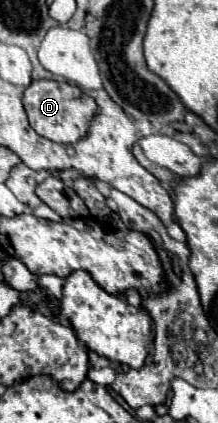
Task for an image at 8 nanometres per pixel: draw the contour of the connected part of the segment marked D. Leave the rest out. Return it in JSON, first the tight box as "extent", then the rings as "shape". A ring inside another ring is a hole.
{"extent":[23,79,97,143],"shape":[[[53,79],[33,81],[23,93],[23,107],[27,111],[29,125],[41,137],[55,143],[77,143],[79,139],[87,137],[91,119],[97,115],[97,103],[91,95],[81,91],[77,85]]]}

